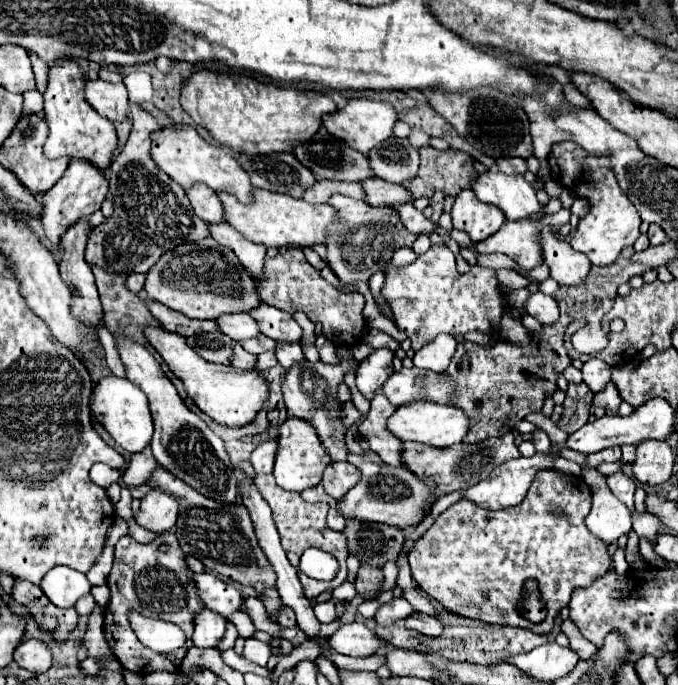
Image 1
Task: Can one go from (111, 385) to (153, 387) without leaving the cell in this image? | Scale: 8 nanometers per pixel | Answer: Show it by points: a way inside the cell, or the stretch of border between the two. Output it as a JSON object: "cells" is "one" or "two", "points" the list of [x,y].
{"cells":"two","points":[[126,377],[133,384],[136,384],[147,397],[154,424],[150,445]]}

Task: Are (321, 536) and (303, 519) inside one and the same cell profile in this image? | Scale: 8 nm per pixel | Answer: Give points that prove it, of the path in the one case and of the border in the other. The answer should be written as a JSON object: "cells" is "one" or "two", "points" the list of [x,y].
{"cells":"one","points":[[298,533]]}

